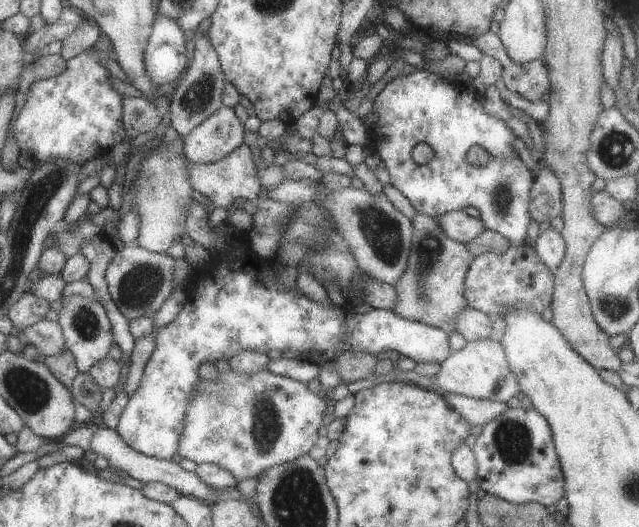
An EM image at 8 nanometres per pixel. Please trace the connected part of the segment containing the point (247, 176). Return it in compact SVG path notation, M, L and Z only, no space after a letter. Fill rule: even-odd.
M245 144L238 146L231 154L225 158L211 164L187 162L188 177L201 200L208 200L216 208L229 209L233 200L243 199L255 205L258 194L263 187L258 179L258 170L253 162L251 150Z

